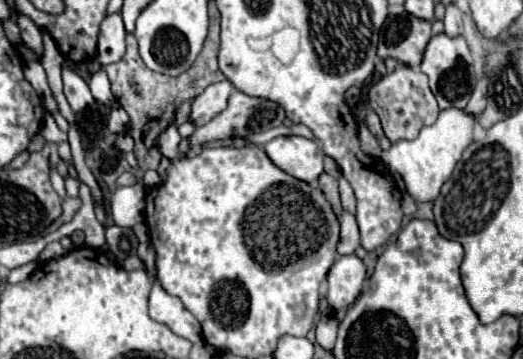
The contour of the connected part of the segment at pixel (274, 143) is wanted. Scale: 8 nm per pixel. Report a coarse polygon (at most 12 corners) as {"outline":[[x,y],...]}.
{"outline":[[282,135],[266,143],[274,165],[306,183],[324,171],[312,139]]}

